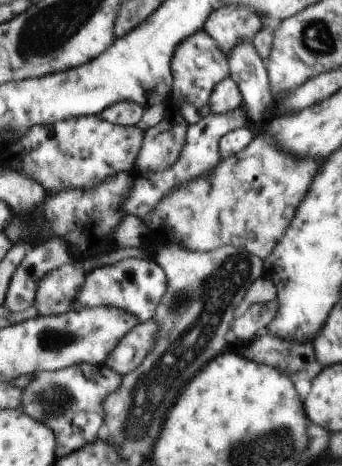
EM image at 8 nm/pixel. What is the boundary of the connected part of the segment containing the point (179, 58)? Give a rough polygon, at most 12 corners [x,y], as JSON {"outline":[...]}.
{"outline":[[204,28],[173,54],[170,99],[189,125],[211,113],[228,55]]}

